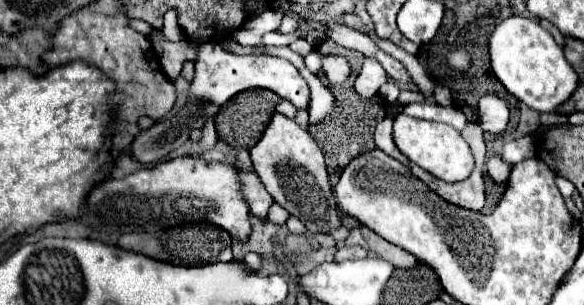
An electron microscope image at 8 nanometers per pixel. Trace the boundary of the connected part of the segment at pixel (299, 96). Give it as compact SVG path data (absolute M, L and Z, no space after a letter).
M207 42L199 46L199 54L195 60L195 78L187 90L187 102L197 100L197 102L211 102L211 104L221 106L237 92L243 92L249 88L267 88L279 94L281 98L287 98L295 108L309 106L309 86L291 62L283 58L267 56L267 54L239 56L239 54L223 50L215 42Z

